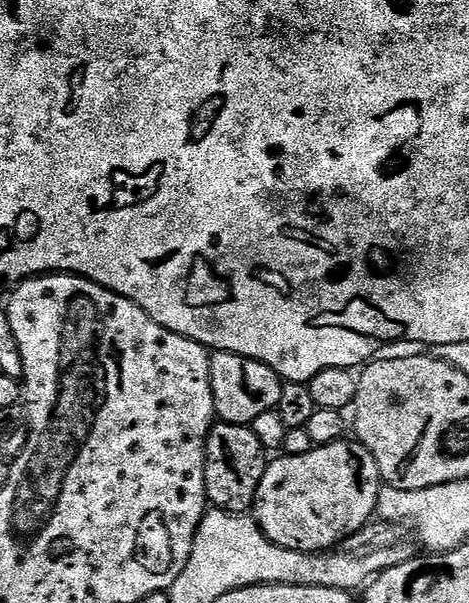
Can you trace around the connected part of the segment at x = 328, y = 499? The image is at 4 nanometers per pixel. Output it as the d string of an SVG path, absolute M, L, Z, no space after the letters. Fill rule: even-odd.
M325 445L311 449L305 455L279 455L270 462L265 471L265 479L257 493L253 506L253 516L263 529L263 534L275 545L280 545L302 553L317 553L330 550L338 543L346 542L376 516L374 507L355 505L355 493L349 483L341 483L337 477L337 463L333 459L325 459Z

